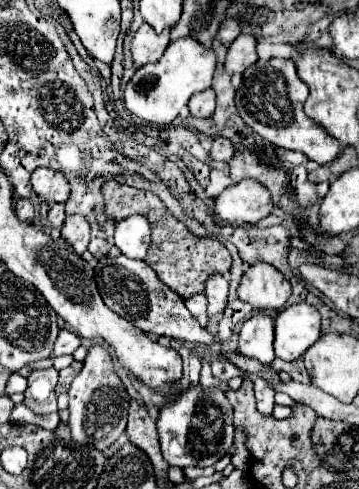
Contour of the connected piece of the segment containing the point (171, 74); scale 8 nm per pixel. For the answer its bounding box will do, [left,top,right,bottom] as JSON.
[124,37,216,127]

